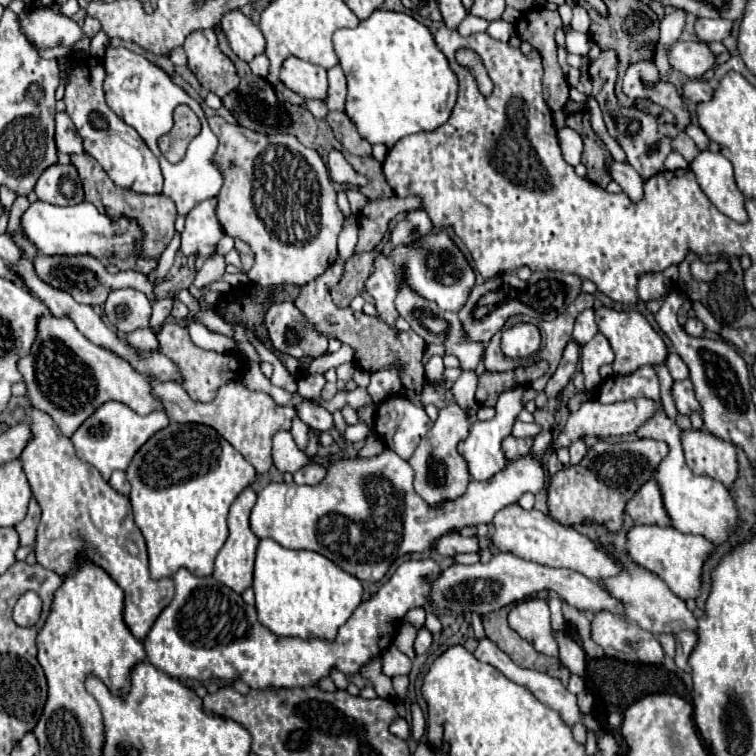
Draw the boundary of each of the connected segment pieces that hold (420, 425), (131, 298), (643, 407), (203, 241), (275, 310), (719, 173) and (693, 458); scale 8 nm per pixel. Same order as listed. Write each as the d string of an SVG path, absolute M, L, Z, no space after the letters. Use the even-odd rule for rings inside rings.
M396 395L382 401L376 409L374 431L388 449L402 459L410 459L420 439L430 431L432 421L422 407L416 407L406 397Z
M116 289L108 295L104 303L104 313L110 325L116 327L118 333L130 333L140 327L148 327L152 305L144 293L136 289Z
M634 399L634 401L624 401L624 403L612 403L612 405L604 405L598 401L586 401L576 413L572 413L564 425L564 429L558 433L558 437L548 445L550 451L558 451L562 447L570 447L574 441L578 439L586 439L586 437L616 437L616 435L626 435L626 433L634 433L644 421L648 421L654 411L656 411L656 403L650 399Z
M206 199L196 205L186 217L186 229L182 233L184 255L204 255L210 257L216 251L218 241L224 231L216 217L216 199Z
M272 303L266 311L264 325L272 347L280 353L302 359L320 357L328 349L328 339L310 329L294 303Z
M700 151L698 157L690 163L690 169L694 171L700 189L706 193L706 197L714 203L714 207L720 213L728 215L738 223L748 221L744 209L746 197L734 183L732 163L722 153Z
M686 429L682 431L682 447L688 467L696 475L708 475L726 487L732 487L738 475L736 449L708 431Z

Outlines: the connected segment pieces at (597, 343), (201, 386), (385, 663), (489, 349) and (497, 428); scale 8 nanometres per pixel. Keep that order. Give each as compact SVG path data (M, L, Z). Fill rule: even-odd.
M596 333L582 347L582 373L584 373L586 391L592 391L600 383L602 377L598 369L612 361L614 361L614 353L612 353L612 347L608 345L608 339L602 333Z
M176 323L162 325L162 329L158 333L158 341L162 345L160 351L180 367L180 373L184 377L182 387L186 389L186 393L194 401L202 401L202 403L212 401L216 397L216 391L218 391L220 385L228 383L228 381L234 381L234 379L240 379L244 375L242 359L238 359L236 355L230 355L230 353L220 355L220 353L214 353L214 351L204 351L204 349L196 347L190 341L190 335L188 335L186 327L180 327Z
M392 645L384 655L382 655L382 673L386 677L394 677L394 675L408 675L412 667L412 661L398 651L396 645Z
M496 333L490 343L486 345L486 353L484 353L484 363L488 371L508 371L512 369L512 361L506 359L506 355L500 351L500 333Z
M522 387L504 391L498 397L498 403L496 403L496 417L492 421L472 423L468 437L464 441L460 441L460 455L464 457L464 461L468 465L468 473L474 481L486 481L486 479L494 477L498 471L502 471L506 467L506 457L502 453L502 439L512 433L512 425L514 425L518 413L524 409L522 397L524 397Z

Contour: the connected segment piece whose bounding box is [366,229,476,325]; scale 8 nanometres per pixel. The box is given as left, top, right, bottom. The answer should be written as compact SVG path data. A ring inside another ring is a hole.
M442 229L430 231L428 235L420 237L420 241L414 241L412 245L398 245L390 249L388 253L380 253L374 261L374 271L366 279L366 291L372 295L376 303L378 317L386 325L394 325L396 319L400 317L396 313L396 283L398 283L398 271L402 271L402 279L406 285L418 293L424 299L434 301L440 309L444 311L460 311L476 285L476 275L474 269L468 265L464 253L456 247L456 243L450 239L450 235Z

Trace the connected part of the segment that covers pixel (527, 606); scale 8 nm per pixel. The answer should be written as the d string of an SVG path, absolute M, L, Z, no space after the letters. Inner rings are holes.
M544 599L518 601L508 615L508 625L522 639L532 643L532 647L538 653L558 657L558 643L552 635L550 611L548 611L548 603Z

